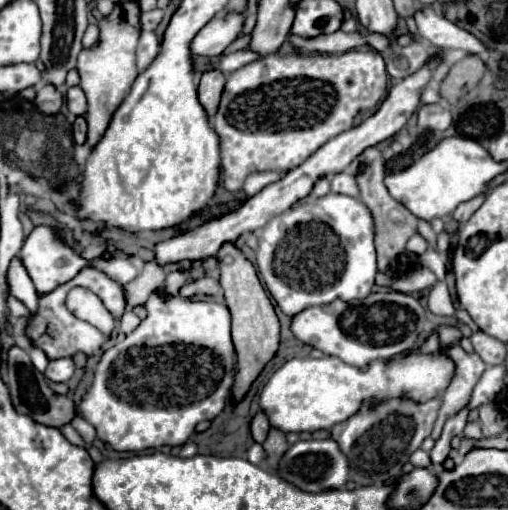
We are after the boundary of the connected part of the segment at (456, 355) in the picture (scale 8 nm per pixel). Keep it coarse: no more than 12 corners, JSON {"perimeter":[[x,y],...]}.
{"perimeter":[[450,350],[456,376],[442,396],[432,434],[470,402],[486,370],[478,354]]}

